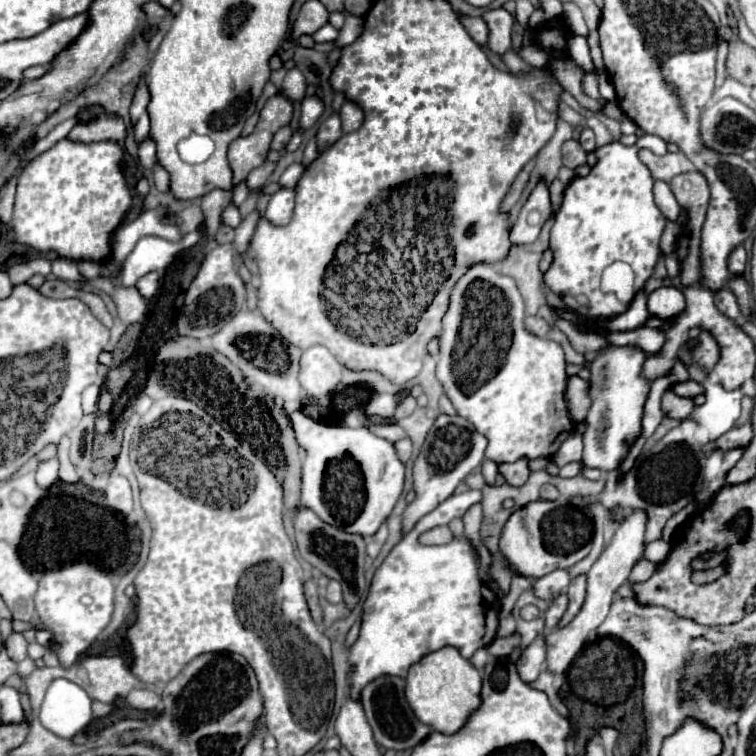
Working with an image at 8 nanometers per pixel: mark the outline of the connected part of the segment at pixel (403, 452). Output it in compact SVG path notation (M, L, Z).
M402 438L402 440L394 442L394 448L396 448L396 454L398 454L398 458L402 462L406 462L410 458L410 454L412 454L412 442L408 438Z

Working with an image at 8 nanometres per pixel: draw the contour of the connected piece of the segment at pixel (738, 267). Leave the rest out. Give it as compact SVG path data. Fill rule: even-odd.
M738 246L738 248L730 254L728 268L730 268L730 274L732 274L732 276L742 276L742 274L744 274L744 268L746 268L746 252L744 252L744 246Z

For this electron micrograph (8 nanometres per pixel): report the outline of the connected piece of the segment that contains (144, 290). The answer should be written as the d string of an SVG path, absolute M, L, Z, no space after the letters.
M150 272L150 274L142 276L142 278L136 282L136 288L138 288L138 292L140 292L144 298L150 298L150 296L154 296L156 290L158 290L158 280L160 280L158 272Z

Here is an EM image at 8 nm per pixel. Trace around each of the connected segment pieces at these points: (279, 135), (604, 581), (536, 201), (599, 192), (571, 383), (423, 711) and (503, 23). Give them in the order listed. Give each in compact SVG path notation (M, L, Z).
M290 126L280 128L280 130L274 134L274 140L272 140L272 150L282 150L282 148L290 142L292 134L294 134L294 130L292 130Z
M632 510L626 514L626 518L620 522L620 526L616 528L612 540L608 542L608 546L604 548L604 552L600 554L600 558L596 560L596 564L592 566L592 570L588 572L588 594L586 594L586 602L582 606L582 610L578 612L578 616L554 630L552 634L546 636L546 644L548 644L548 654L546 654L546 670L554 672L554 674L564 674L570 664L574 662L574 658L584 650L586 644L590 644L596 636L596 628L604 622L612 598L616 596L618 586L622 586L624 582L628 582L630 570L636 566L636 562L644 556L644 532L646 532L646 512L644 510Z
M540 182L534 192L530 194L528 202L524 204L518 220L512 226L510 240L512 244L530 244L538 238L542 226L546 220L552 218L552 206L550 206L550 194L548 186Z
M610 142L606 146L596 148L598 164L590 170L590 174L586 178L576 178L566 188L564 202L562 202L558 214L554 216L554 226L550 232L550 250L554 252L554 262L550 266L550 270L544 274L544 282L554 294L560 294L562 300L570 308L578 310L586 318L618 316L618 314L626 312L626 308L628 308L626 304L620 304L620 300L616 296L602 296L600 276L606 266L610 266L616 260L630 264L630 268L636 274L634 290L638 292L640 288L644 288L646 280L652 276L658 256L660 256L658 244L660 244L660 236L666 226L666 218L662 216L662 212L658 210L658 206L654 202L654 196L652 196L654 180L652 180L650 170L638 160L638 150L640 148L636 148L636 144L624 146L620 142Z
M570 376L566 382L566 404L568 404L574 426L578 426L582 422L582 418L586 416L586 410L590 406L588 386L590 386L588 380L582 380L578 376Z
M444 646L410 666L406 676L406 700L420 722L426 722L436 732L454 734L480 706L480 672L470 660L462 658L456 648Z
M486 10L482 20L488 26L488 48L496 54L504 54L510 48L510 32L514 18L506 10Z

